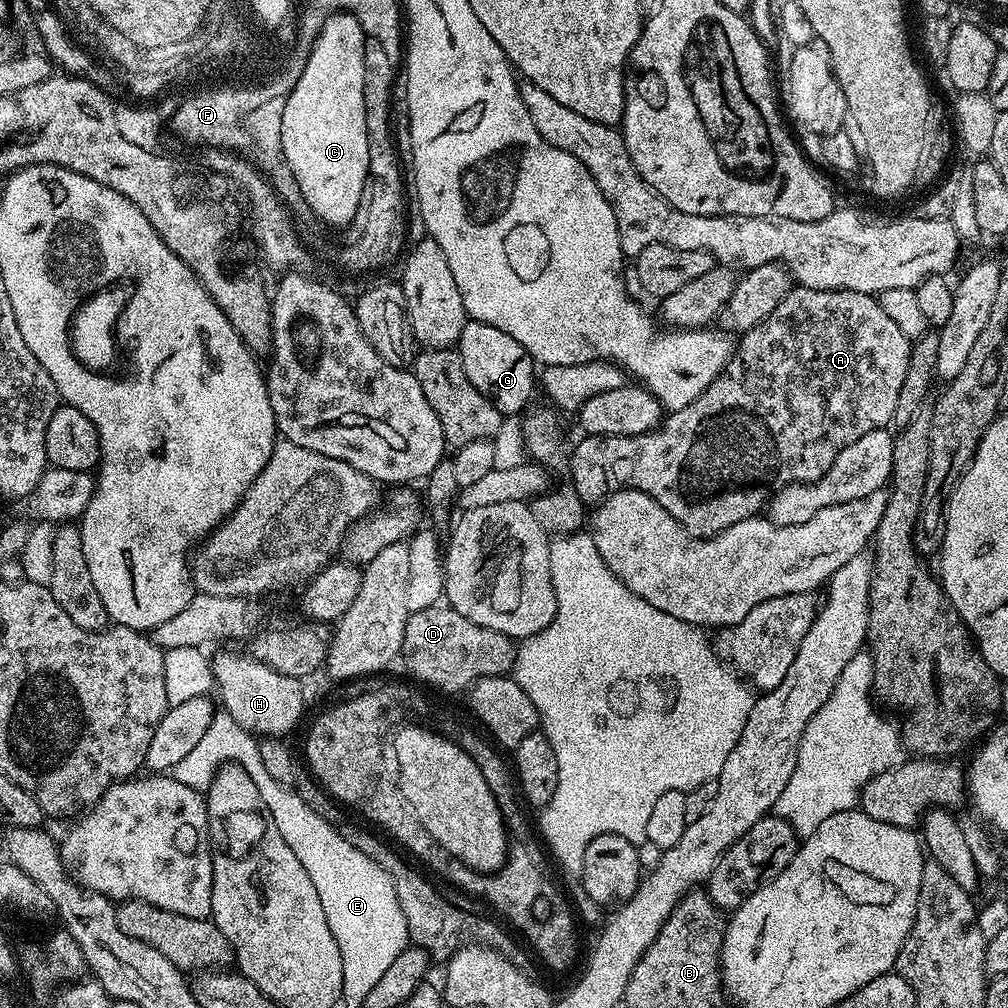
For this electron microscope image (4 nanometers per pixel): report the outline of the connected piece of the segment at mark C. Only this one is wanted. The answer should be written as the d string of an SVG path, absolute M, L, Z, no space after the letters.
M348 12L334 13L321 27L313 48L309 50L305 69L293 92L286 98L281 130L284 132L286 158L292 159L294 174L314 200L319 213L327 219L350 218L355 221L370 184L370 159L364 148L364 104L360 104L360 28L348 20Z

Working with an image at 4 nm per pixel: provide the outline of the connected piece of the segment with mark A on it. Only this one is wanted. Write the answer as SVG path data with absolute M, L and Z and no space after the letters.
M794 286L786 294L786 298L782 298L782 302L778 302L778 306L774 306L774 310L769 314L764 323L756 328L750 329L739 337L738 343L734 348L734 355L728 361L728 365L724 368L724 372L719 378L709 386L704 393L698 398L694 398L694 402L690 402L690 406L686 406L682 410L671 413L661 423L659 428L653 428L646 434L634 434L633 436L589 436L585 435L584 440L580 440L576 444L576 449L570 452L570 469L572 468L572 477L570 483L576 489L576 493L580 495L580 499L585 505L595 506L604 499L610 492L618 492L621 488L633 488L639 492L650 494L654 498L654 502L658 502L658 506L662 506L662 510L666 510L666 514L670 514L677 522L684 527L694 538L707 538L715 536L717 532L726 530L730 526L734 526L734 522L742 522L751 516L760 516L765 511L766 505L771 501L772 497L783 488L789 488L791 484L814 484L832 468L834 458L838 458L838 454L842 450L846 450L846 446L850 446L850 442L858 442L858 438L862 438L862 434L870 434L870 430L878 430L879 428L888 428L894 418L894 406L898 406L898 393L902 391L902 381L906 378L906 366L910 366L910 350L912 349L912 341L906 338L906 334L902 334L902 329L882 311L879 299L875 295L867 292L851 292L850 290L814 290L813 288L802 288Z

